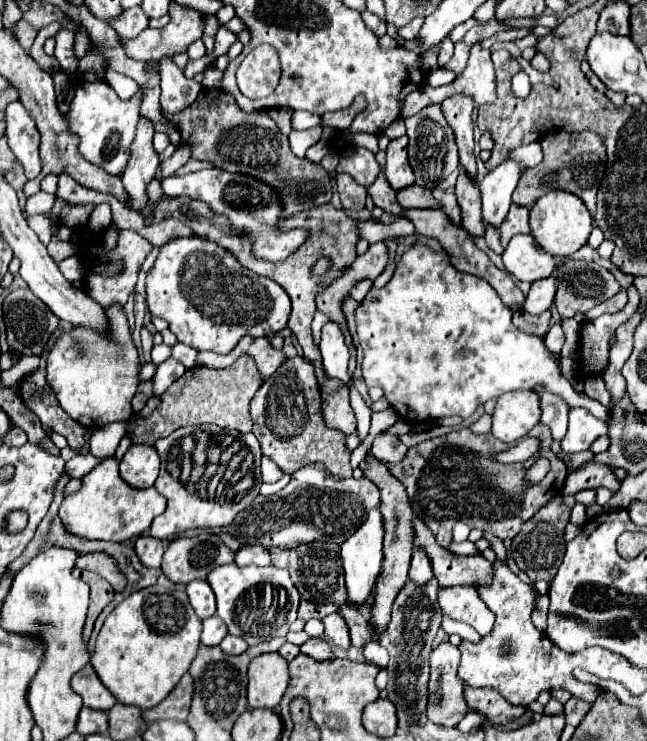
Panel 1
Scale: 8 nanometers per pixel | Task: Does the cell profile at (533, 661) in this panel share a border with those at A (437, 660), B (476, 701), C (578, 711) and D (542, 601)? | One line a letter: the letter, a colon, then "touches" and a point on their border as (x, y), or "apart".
A: touches (458, 667)
B: touches (498, 692)
C: touches (581, 699)
D: touches (530, 617)

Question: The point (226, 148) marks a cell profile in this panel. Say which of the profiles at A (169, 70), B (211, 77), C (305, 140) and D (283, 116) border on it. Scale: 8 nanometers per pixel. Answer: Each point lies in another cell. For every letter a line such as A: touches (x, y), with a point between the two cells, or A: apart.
A: touches (187, 106)
B: touches (211, 88)
C: touches (292, 151)
D: touches (278, 126)

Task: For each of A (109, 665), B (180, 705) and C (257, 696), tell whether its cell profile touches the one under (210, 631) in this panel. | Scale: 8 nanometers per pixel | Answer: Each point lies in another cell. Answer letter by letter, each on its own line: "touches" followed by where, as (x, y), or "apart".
A: touches (200, 633)
B: apart
C: apart

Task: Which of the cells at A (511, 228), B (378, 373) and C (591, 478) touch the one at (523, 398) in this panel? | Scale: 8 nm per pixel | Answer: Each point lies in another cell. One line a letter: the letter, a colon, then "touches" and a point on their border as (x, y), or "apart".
A: apart
B: touches (515, 390)
C: apart

